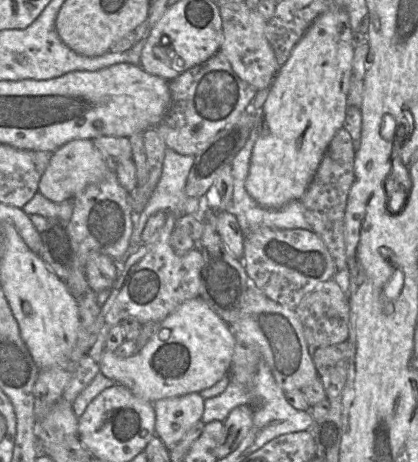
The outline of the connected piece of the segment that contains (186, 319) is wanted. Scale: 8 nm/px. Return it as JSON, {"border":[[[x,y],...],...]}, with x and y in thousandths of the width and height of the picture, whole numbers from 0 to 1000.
{"border":[[[474,641],[447,649],[404,680],[354,740],[316,771],[292,775],[275,760],[249,758],[239,784],[239,805],[256,818],[297,833],[333,861],[368,872],[376,866],[440,857],[481,848],[514,833],[545,812],[562,755],[562,729],[548,706],[493,652]]]}

